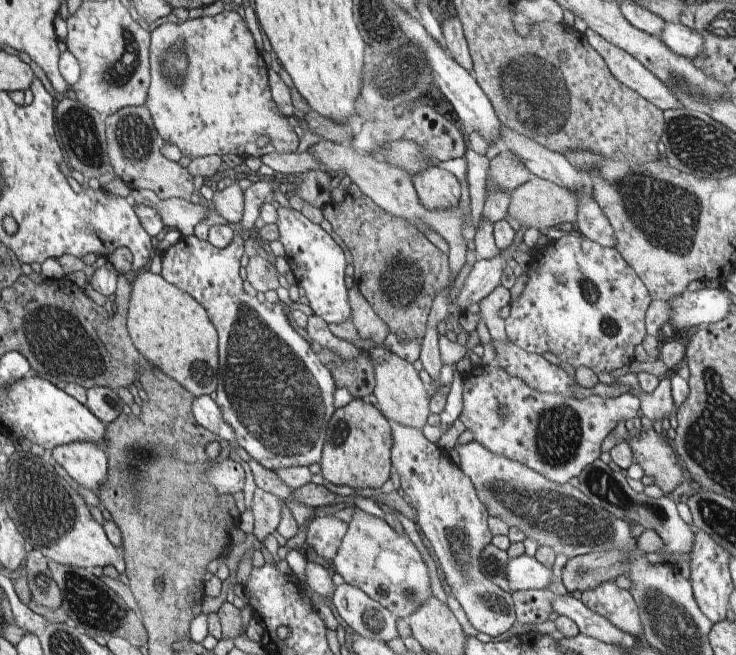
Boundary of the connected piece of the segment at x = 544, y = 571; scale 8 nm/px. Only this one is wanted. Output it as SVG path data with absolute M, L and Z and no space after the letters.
M522 554L516 558L508 558L506 564L506 580L509 591L529 589L547 589L552 584L553 571L542 566L536 558Z

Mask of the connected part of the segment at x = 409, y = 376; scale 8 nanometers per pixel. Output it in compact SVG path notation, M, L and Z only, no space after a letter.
M384 346L372 348L368 354L373 359L376 371L377 387L373 394L378 400L378 410L393 422L417 430L423 429L428 416L430 416L428 402L431 399L428 398L428 392L416 372L416 368Z

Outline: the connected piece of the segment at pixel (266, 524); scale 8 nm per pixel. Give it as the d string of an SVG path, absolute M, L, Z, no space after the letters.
M256 488L251 510L254 512L256 521L253 534L262 544L268 534L273 534L278 529L278 524L282 520L282 501L274 494Z

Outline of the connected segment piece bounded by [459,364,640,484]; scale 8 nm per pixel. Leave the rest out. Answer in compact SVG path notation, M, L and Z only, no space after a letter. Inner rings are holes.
M496 364L472 367L462 375L459 419L472 432L474 442L480 442L494 454L524 463L557 484L579 477L586 466L598 460L602 440L618 422L640 418L639 398L630 393L618 398L593 395L578 400L556 392L541 392ZM502 406L508 408L507 420L502 420L498 412Z

